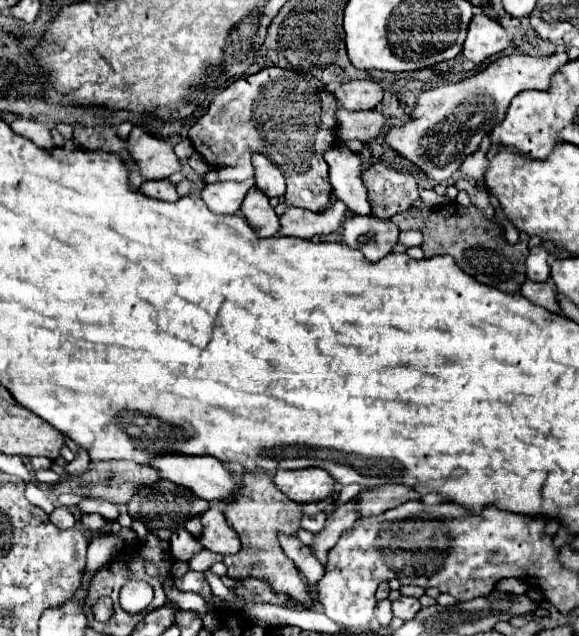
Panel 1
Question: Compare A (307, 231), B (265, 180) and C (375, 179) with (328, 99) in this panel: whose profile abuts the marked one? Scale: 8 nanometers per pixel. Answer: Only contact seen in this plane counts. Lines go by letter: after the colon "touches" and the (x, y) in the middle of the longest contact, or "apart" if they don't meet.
A: touches (307, 209)
B: touches (275, 166)
C: apart

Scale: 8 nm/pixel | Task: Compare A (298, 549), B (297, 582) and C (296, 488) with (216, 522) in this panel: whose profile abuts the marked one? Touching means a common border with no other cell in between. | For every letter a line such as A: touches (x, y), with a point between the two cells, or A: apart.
A: apart
B: touches (233, 530)
C: apart

